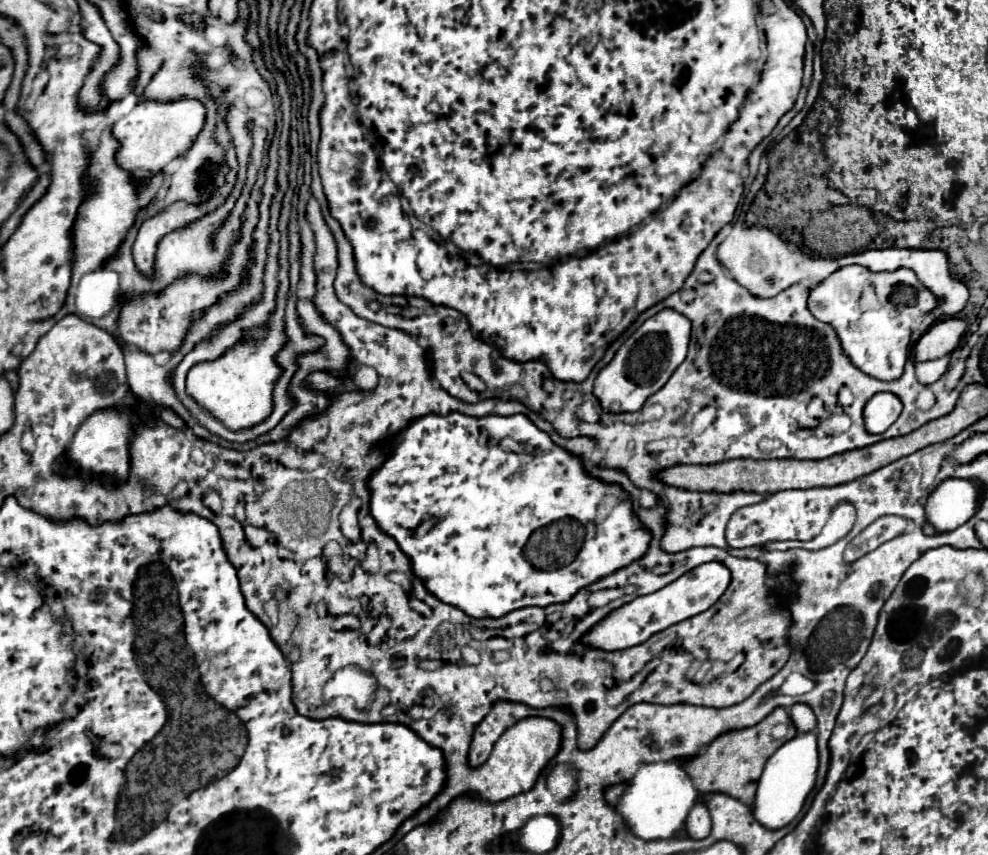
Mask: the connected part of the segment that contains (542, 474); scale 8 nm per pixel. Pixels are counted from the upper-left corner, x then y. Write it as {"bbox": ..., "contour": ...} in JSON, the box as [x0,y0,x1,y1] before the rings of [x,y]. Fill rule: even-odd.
{"bbox":[368,413,652,617],"contour":[[[448,413],[448,415],[424,415],[416,421],[412,421],[400,435],[392,439],[394,451],[390,459],[372,473],[368,487],[372,491],[372,501],[370,501],[370,515],[378,523],[378,527],[392,535],[398,543],[398,547],[410,557],[414,575],[422,579],[424,587],[436,595],[440,601],[454,605],[468,613],[470,617],[502,617],[510,611],[538,605],[538,607],[548,607],[552,603],[566,603],[570,601],[582,587],[588,587],[596,583],[602,577],[608,577],[616,573],[616,569],[622,569],[624,565],[630,565],[632,561],[638,561],[648,553],[648,545],[652,541],[652,531],[644,527],[640,517],[634,513],[632,501],[624,489],[616,483],[604,483],[598,477],[592,477],[586,469],[580,457],[572,457],[566,449],[560,449],[548,433],[540,431],[526,415],[510,415],[510,417],[500,417],[500,415],[488,415],[488,417],[468,417],[464,413]],[[542,531],[542,547],[548,547],[546,553],[542,553],[542,563],[532,563],[524,557],[526,543],[530,541],[532,533]]]}

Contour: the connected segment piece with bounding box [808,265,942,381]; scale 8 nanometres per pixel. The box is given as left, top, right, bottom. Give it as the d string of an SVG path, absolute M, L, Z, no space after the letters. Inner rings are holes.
M848 265L812 287L808 309L816 319L836 329L844 353L860 371L880 381L896 381L904 375L912 323L934 311L940 303L934 293L924 289L912 269L872 273L866 267Z

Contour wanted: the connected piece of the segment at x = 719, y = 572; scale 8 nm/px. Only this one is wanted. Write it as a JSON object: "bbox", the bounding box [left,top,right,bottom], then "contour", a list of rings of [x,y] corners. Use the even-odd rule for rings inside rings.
{"bbox":[582,561,732,651],"contour":[[[710,561],[710,563],[698,565],[692,571],[678,577],[674,583],[662,587],[660,591],[638,597],[638,599],[614,609],[606,619],[602,619],[596,627],[592,627],[582,637],[582,641],[588,643],[590,647],[598,647],[604,651],[618,651],[618,649],[628,649],[628,647],[640,645],[640,643],[648,641],[654,633],[660,633],[674,623],[680,623],[688,617],[694,617],[706,609],[710,609],[724,595],[730,581],[732,581],[732,573],[724,563]]]}

